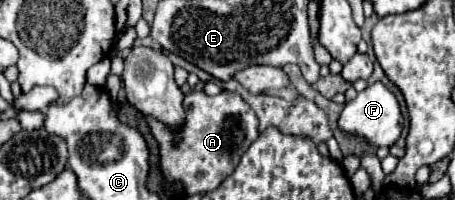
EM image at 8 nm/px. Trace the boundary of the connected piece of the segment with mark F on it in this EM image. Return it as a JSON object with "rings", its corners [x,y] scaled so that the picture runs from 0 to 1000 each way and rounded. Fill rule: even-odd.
{"rings":[[[835,410],[809,430],[804,450],[796,450],[778,500],[760,510],[756,550],[743,580],[743,640],[752,660],[765,670],[782,670],[791,690],[800,690],[809,720],[818,730],[862,730],[879,670],[884,670],[884,630],[888,630],[888,590],[875,530],[870,480]]]}

